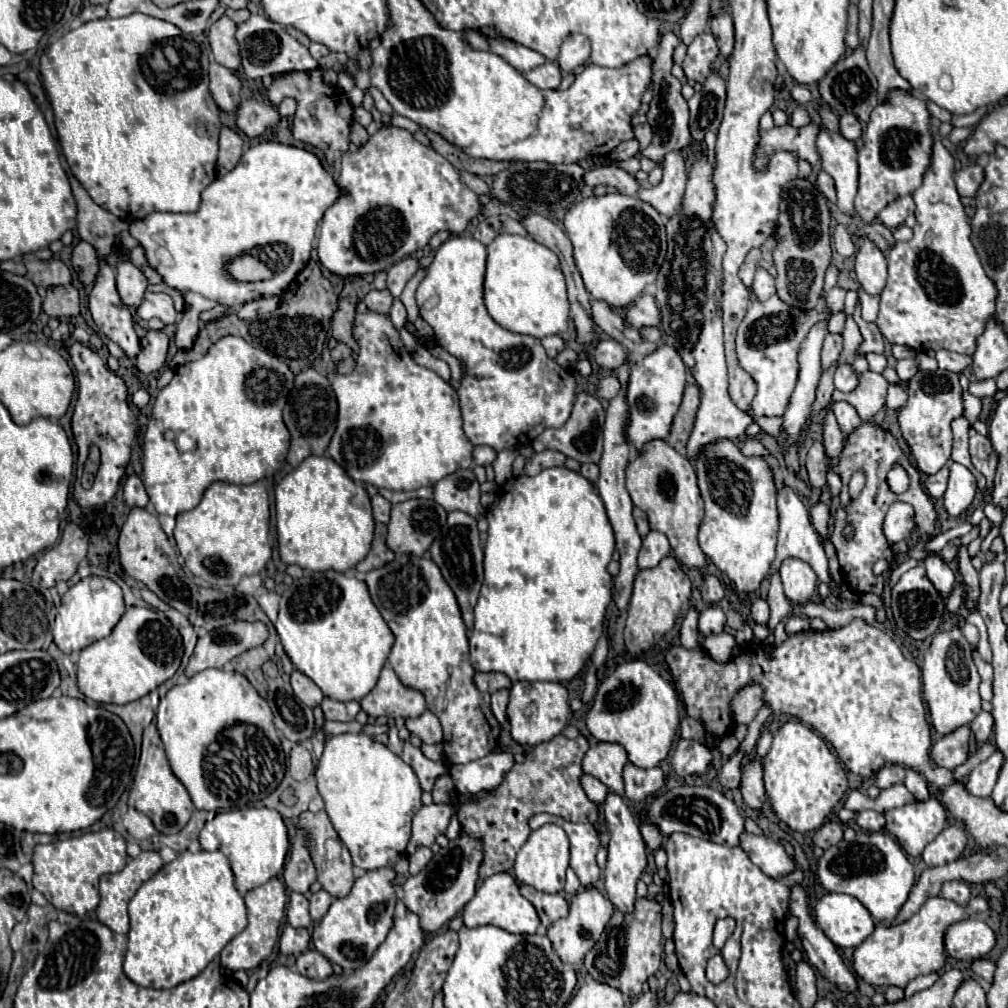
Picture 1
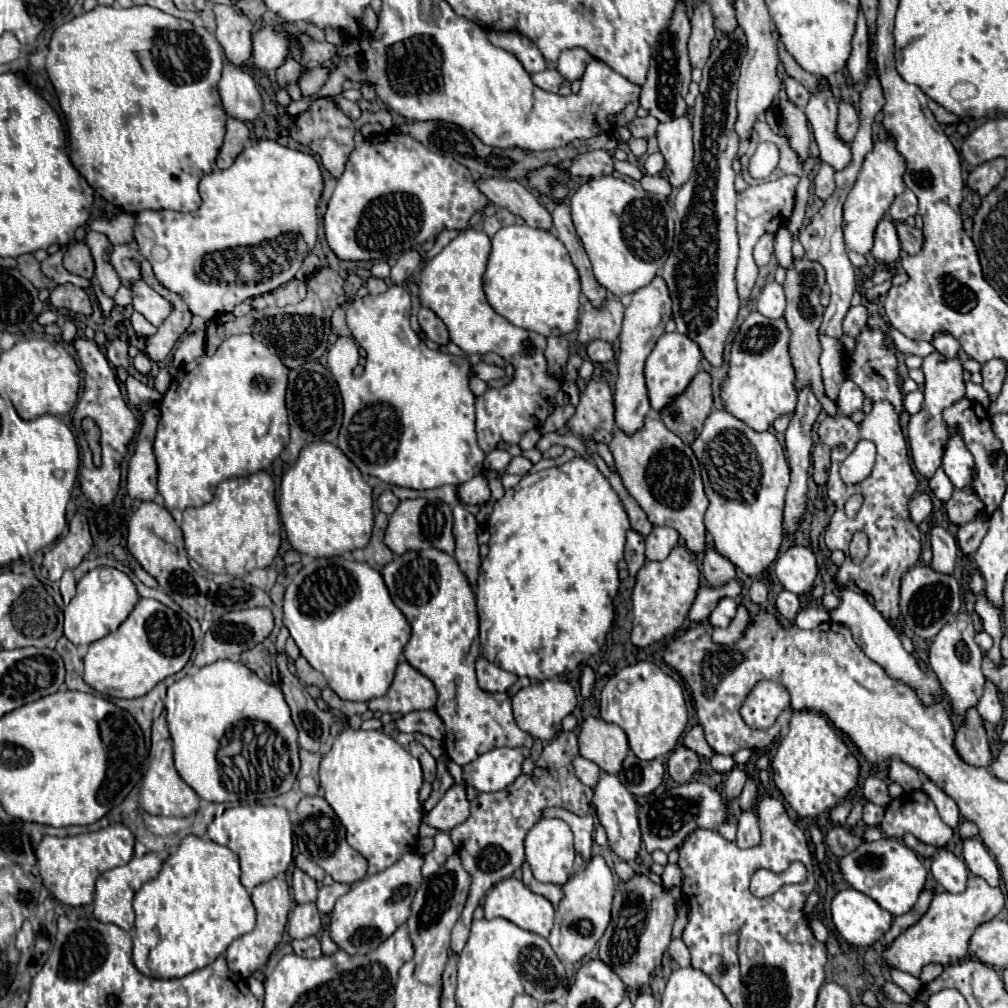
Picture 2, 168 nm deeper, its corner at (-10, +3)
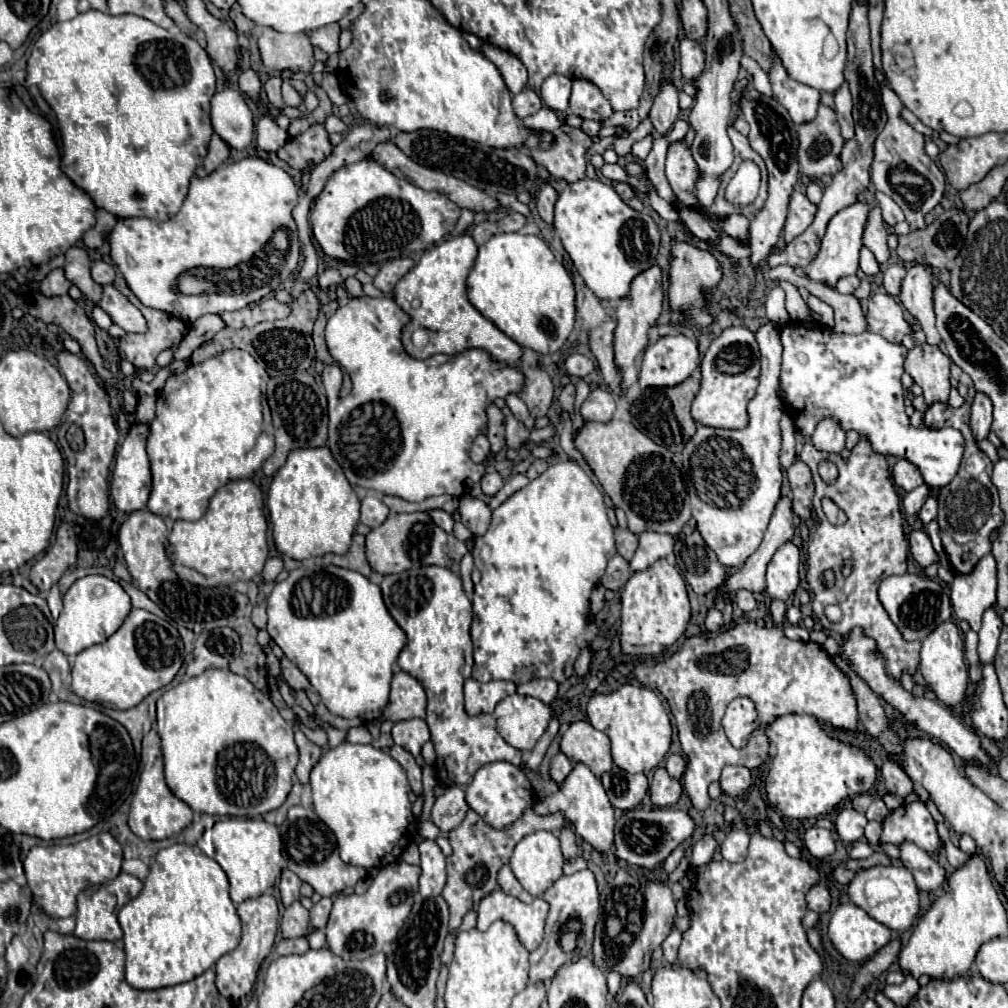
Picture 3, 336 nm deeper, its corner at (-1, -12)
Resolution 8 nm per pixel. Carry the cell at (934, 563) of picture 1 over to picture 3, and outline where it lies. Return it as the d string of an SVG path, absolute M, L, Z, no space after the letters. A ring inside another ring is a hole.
M913 531L909 535L909 545L911 545L911 555L913 559L921 565L921 567L929 567L929 565L939 565L939 555L935 553L931 539L927 537L925 531Z

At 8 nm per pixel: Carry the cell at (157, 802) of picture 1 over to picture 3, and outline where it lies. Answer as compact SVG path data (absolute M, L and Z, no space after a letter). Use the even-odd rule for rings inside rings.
M151 729L143 737L141 763L143 763L143 771L141 771L141 781L137 785L137 791L135 791L135 797L133 797L133 803L131 803L131 811L129 811L129 827L135 835L139 835L145 841L149 841L149 839L167 839L167 837L179 833L183 827L187 827L191 823L193 811L187 803L177 799L165 783L161 743L159 743L159 735L157 735L155 729Z

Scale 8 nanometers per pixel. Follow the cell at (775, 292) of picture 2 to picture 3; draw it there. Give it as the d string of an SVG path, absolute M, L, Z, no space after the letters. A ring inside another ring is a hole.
M767 321L755 333L761 349L761 385L757 397L749 403L749 425L741 431L697 425L697 433L683 449L683 465L687 465L697 493L691 501L697 529L723 567L739 569L757 551L781 495L779 419L785 407L775 393L781 373L781 339L777 339L777 331L779 325Z

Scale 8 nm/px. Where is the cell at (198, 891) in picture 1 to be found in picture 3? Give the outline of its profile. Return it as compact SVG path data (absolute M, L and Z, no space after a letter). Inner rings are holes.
M183 843L161 849L155 855L151 873L143 881L143 891L119 911L119 923L125 933L125 977L127 983L135 989L161 989L187 983L203 975L217 963L217 959L221 959L221 955L233 951L233 947L237 947L241 941L241 921L229 897L229 881L225 879L225 871L217 867L215 859Z

